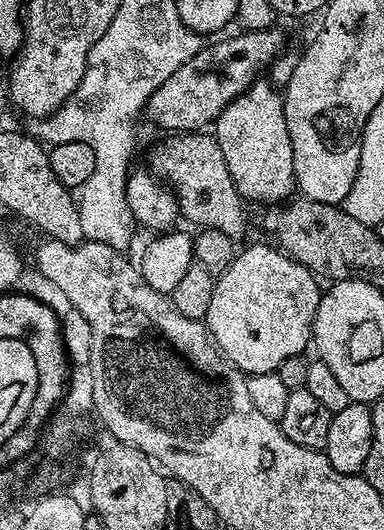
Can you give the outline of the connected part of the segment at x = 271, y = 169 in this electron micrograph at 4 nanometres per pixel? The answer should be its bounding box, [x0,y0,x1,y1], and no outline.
[214,80,294,207]

